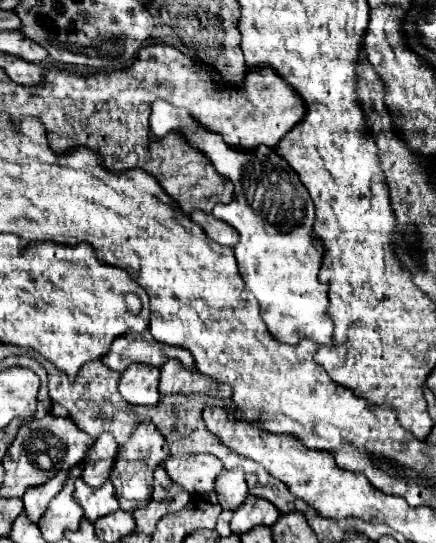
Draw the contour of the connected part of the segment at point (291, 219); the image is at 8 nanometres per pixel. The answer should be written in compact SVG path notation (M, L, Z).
M156 100L152 104L152 114L150 114L150 138L160 140L170 132L184 136L186 142L192 144L192 148L196 148L198 152L202 152L208 158L208 162L216 168L218 174L222 174L224 178L228 178L234 184L234 202L238 202L238 204L234 204L234 202L216 204L212 214L218 220L224 220L230 226L234 226L240 234L240 240L234 246L238 268L246 282L246 288L254 294L254 298L260 304L260 316L262 316L264 324L268 326L268 330L280 342L286 342L286 344L298 344L298 340L302 340L302 338L314 340L316 344L332 344L332 320L326 316L328 286L318 282L318 268L322 264L324 248L318 244L318 240L314 238L314 232L312 232L314 204L310 200L308 190L304 188L304 184L300 182L296 172L290 168L290 164L282 156L278 156L274 150L270 150L268 146L258 146L254 150L242 150L242 148L224 144L220 134L204 128L192 114L188 114L188 110L174 108L172 104L168 104L164 100Z

